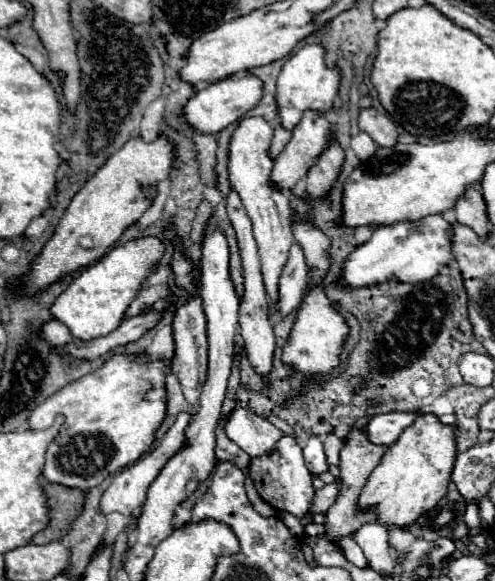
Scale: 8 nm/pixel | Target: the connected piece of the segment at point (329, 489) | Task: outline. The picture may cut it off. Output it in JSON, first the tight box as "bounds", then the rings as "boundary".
{"bounds":[312,484,338,512],"boundary":[[[328,484],[322,490],[316,492],[314,496],[314,504],[312,504],[312,512],[326,512],[338,496],[338,484]]]}

